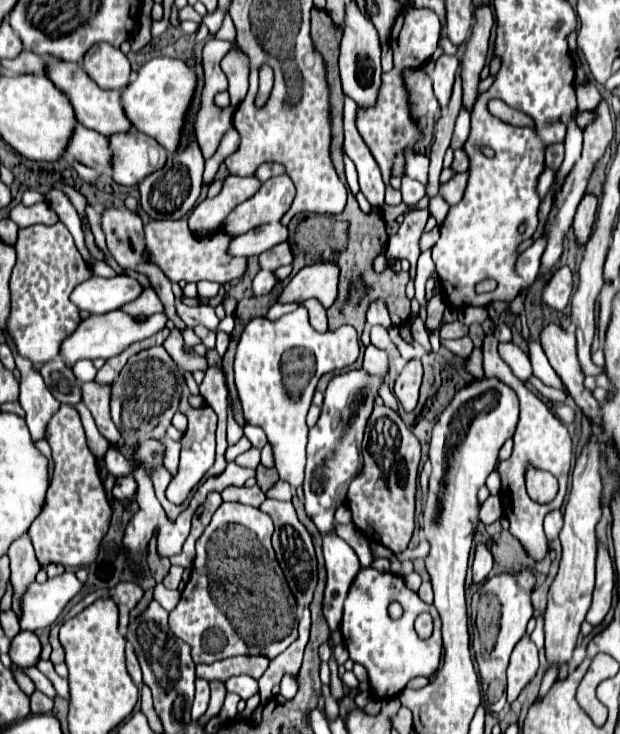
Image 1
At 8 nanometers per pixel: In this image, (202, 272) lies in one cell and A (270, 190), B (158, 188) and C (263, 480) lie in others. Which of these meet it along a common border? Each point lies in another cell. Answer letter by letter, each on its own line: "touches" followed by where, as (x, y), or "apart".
A: touches (225, 233)
B: touches (166, 220)
C: apart

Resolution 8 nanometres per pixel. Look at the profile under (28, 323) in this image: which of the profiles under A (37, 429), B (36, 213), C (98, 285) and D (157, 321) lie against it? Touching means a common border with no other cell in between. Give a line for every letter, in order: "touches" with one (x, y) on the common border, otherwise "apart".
A: touches (23, 357)
B: touches (40, 223)
C: touches (73, 289)
D: touches (66, 336)

